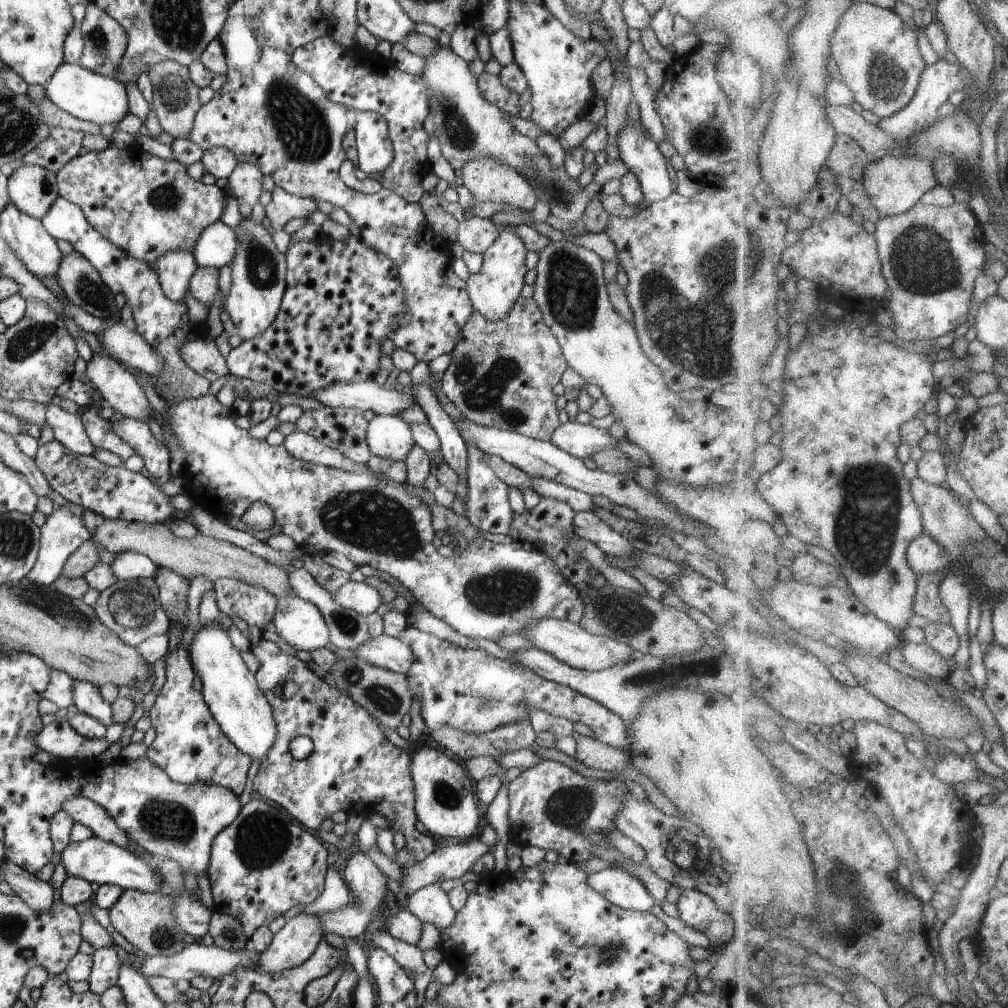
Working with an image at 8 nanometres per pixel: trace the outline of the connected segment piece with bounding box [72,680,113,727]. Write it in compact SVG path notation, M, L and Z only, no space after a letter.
M74 680L72 687L73 704L80 713L90 715L106 727L113 724L111 705L102 697L99 687L88 681Z

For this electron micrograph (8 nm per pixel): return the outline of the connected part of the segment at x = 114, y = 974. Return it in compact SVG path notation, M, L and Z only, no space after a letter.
M113 946L96 949L91 955L93 965L90 976L87 978L89 991L100 996L117 984L121 962Z

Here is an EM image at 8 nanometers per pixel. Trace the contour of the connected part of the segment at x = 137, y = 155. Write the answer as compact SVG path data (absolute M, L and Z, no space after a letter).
M108 145L103 151L88 151L69 160L56 173L59 196L77 204L86 220L114 246L130 256L143 260L153 267L156 259L169 250L191 251L200 233L210 223L220 218L228 189L218 188L212 180L200 182L188 175L187 166L174 160L166 160L144 152L137 145L118 148Z

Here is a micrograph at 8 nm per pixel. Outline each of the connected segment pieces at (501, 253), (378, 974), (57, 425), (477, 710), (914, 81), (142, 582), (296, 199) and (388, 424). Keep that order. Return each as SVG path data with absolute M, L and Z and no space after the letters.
M513 226L501 227L494 244L483 252L482 268L477 274L471 274L466 284L473 310L478 311L486 320L499 321L506 318L514 303L521 297L520 291L526 284L525 274L528 271L524 263L526 253L523 240L515 234Z
M375 947L369 952L367 967L376 982L375 995L378 1003L394 1006L415 988L406 970L383 948Z
M48 404L46 423L50 425L54 438L70 452L92 456L97 449L87 437L82 418L70 414L58 405Z
M406 627L396 637L411 648L414 660L406 674L410 690L422 698L421 716L426 732L432 734L444 725L463 733L489 733L498 727L529 720L530 710L542 710L572 722L582 722L598 742L624 751L629 740L623 718L594 699L539 677L529 668L497 658L484 649L466 648Z
M856 2L845 14L841 28L833 40L834 58L845 76L845 83L857 94L857 102L863 104L880 118L889 117L905 109L916 96L923 74L928 68L920 48L920 29L914 30L896 10L869 2Z
M153 578L116 581L103 590L93 606L100 622L115 632L123 643L137 647L154 635L167 635L171 627L170 617L159 601L159 588Z
M278 185L271 190L271 195L265 206L265 217L270 220L272 231L282 230L292 218L309 218L317 209L315 199L291 195Z
M376 415L365 434L372 455L393 461L403 461L415 445L411 428L402 418Z

